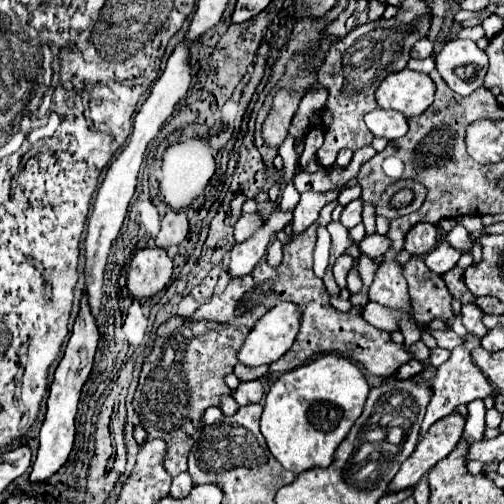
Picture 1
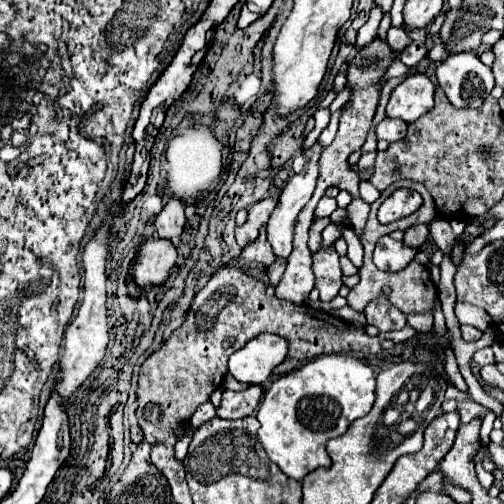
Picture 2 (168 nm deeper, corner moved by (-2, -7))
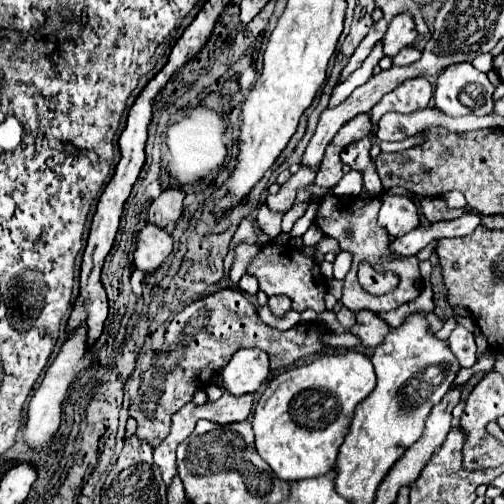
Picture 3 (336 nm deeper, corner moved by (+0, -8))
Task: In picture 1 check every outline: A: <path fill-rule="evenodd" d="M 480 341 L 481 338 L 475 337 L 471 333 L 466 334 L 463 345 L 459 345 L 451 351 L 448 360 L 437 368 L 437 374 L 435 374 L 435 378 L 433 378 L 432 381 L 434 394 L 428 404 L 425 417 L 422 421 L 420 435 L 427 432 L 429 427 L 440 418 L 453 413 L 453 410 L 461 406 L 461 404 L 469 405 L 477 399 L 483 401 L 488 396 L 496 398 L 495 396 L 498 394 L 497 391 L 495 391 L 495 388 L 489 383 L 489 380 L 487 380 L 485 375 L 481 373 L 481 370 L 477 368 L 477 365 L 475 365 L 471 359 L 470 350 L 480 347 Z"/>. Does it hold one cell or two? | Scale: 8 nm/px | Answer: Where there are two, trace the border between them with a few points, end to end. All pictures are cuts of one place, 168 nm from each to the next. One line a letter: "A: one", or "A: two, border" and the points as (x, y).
A: one

